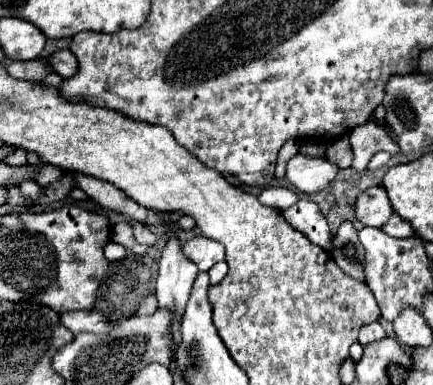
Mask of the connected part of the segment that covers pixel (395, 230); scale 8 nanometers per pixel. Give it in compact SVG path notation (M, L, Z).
M393 214L393 218L381 226L385 230L385 234L389 236L395 236L395 238L407 238L407 236L413 236L413 228L411 224L407 224L403 218L399 218L397 214Z

